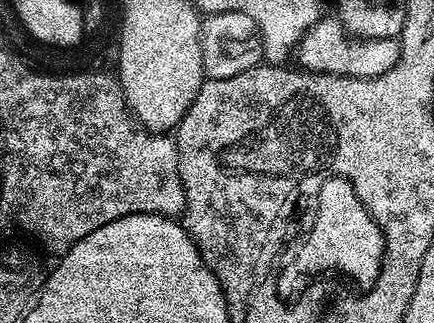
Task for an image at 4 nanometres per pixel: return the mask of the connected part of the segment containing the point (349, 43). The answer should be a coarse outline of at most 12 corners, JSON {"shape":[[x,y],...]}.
{"shape":[[335,16],[307,30],[308,73],[376,78],[400,60],[393,38],[357,38]]}

